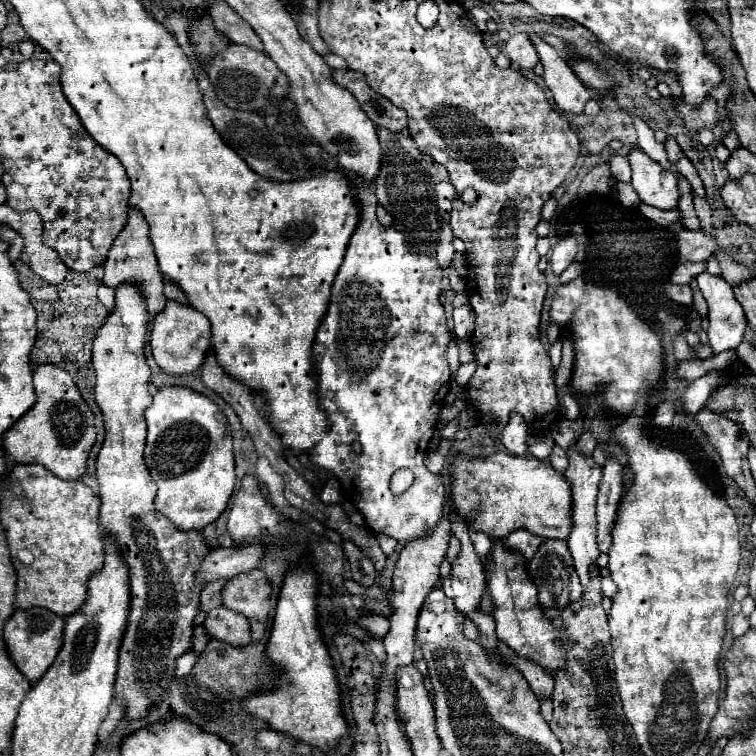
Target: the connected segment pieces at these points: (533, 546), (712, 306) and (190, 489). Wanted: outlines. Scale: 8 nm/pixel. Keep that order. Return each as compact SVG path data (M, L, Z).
M517 529L517 531L513 531L509 537L505 537L501 543L503 543L503 547L507 547L509 551L517 551L517 553L521 553L525 559L531 559L533 555L535 555L535 551L537 551L537 547L541 545L541 537L539 535L533 535L533 533L529 533L529 531L525 531L525 529Z
M707 271L697 275L697 285L709 305L709 345L715 353L737 349L747 329L747 319L741 303L735 299L733 287Z
M161 387L153 397L153 403L145 411L145 421L147 421L145 463L147 463L151 479L159 487L157 497L155 497L155 509L163 513L181 531L205 529L209 523L217 521L219 515L227 509L227 503L235 489L233 449L229 445L229 457L227 457L227 447L225 447L225 437L229 429L225 415L221 417L219 407L209 397L193 389Z

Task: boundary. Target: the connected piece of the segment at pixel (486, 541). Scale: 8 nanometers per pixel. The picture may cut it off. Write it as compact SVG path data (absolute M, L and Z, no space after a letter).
M467 523L470 539L473 543L475 552L480 559L486 558L492 546L491 538L480 531L473 529L471 523Z

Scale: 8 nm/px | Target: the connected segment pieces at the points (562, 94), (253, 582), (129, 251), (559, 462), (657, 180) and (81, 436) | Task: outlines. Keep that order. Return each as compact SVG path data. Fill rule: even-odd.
M529 33L533 47L539 53L543 65L543 79L553 93L553 99L559 109L583 113L585 103L591 99L591 89L575 75L569 61L557 53L557 49L549 47L539 33Z
M253 569L245 577L233 577L223 587L221 597L223 607L239 611L249 619L253 639L261 639L269 613L273 611L273 589L267 575Z
M129 207L129 215L127 215L127 223L123 227L123 231L115 237L109 255L103 263L105 269L105 277L103 283L109 287L117 287L119 283L139 283L147 301L147 309L151 313L151 317L163 309L165 305L165 295L163 295L163 275L157 267L157 259L155 259L155 251L153 245L149 243L149 225L145 223L145 217L141 215L141 211L137 211L135 207Z
M555 447L555 451L551 453L551 465L553 469L563 475L567 471L567 465L569 465L569 459L567 459L567 451L561 449L561 447Z
M633 147L627 155L631 165L631 185L645 205L657 209L675 209L679 199L677 175L653 161L645 151Z
M55 363L37 365L33 369L33 385L37 403L3 433L5 455L11 463L39 463L65 481L79 479L95 443L93 413L79 395L71 375Z

